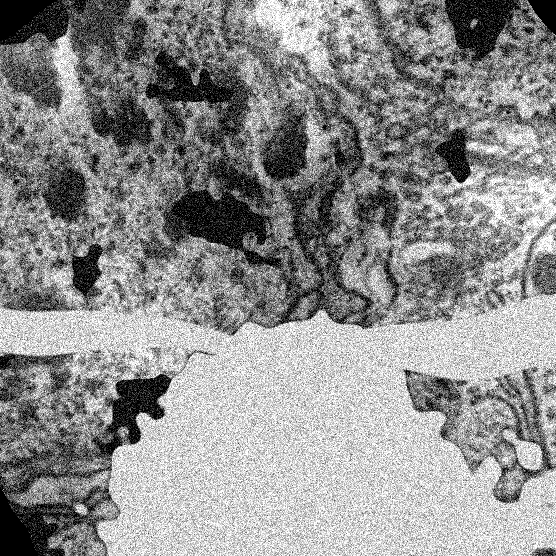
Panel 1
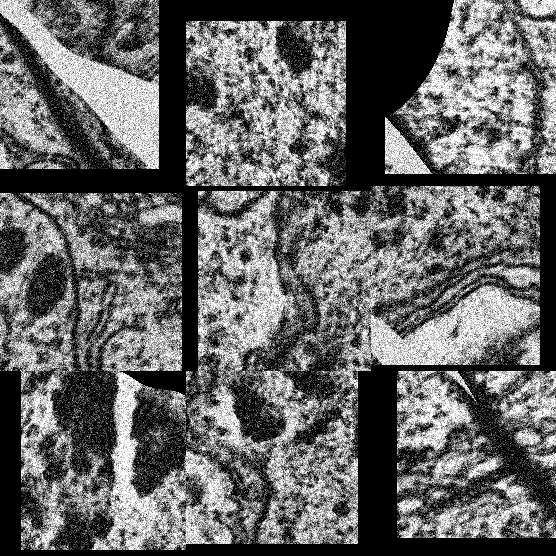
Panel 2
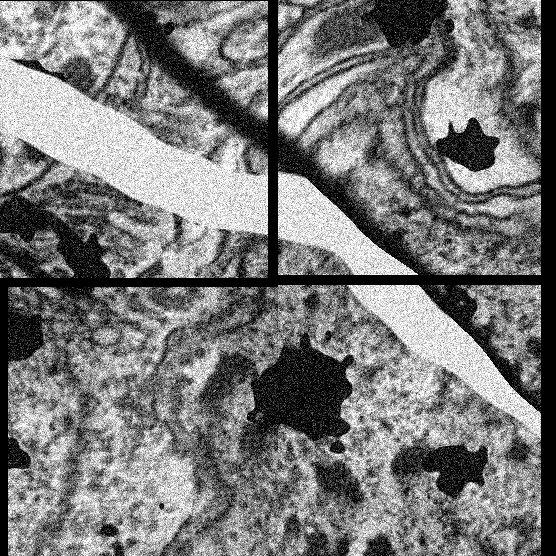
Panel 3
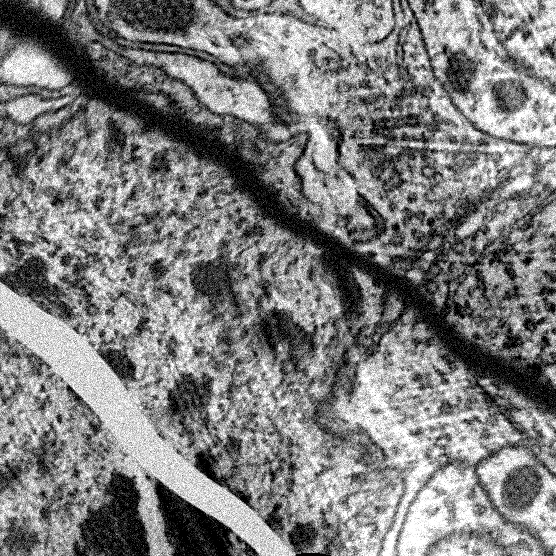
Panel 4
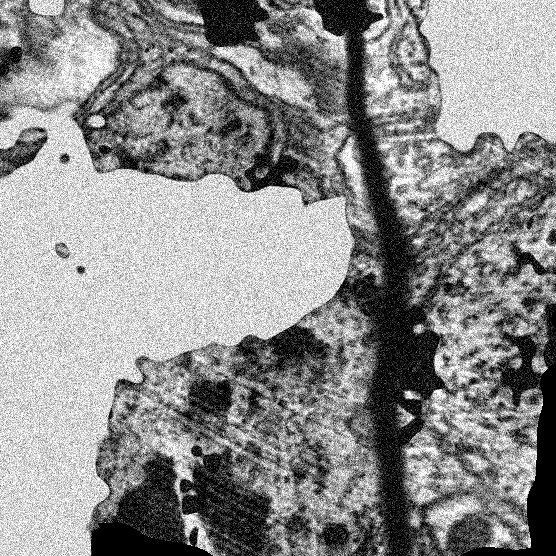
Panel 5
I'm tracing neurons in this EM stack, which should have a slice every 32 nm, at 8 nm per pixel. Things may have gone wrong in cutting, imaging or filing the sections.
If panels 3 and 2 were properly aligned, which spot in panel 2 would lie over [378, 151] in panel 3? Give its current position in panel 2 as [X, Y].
[383, 309]

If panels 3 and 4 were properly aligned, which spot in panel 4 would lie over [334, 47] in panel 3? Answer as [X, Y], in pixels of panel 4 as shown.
[181, 30]

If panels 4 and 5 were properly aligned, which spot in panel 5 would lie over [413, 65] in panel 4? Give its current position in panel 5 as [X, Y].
[409, 60]

